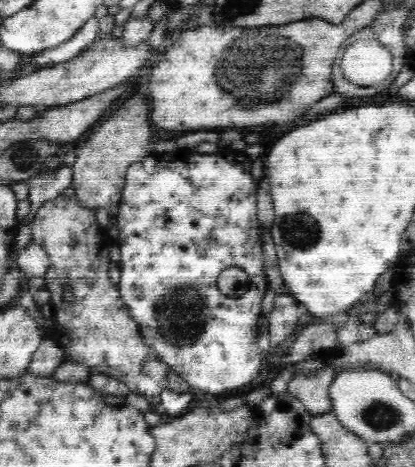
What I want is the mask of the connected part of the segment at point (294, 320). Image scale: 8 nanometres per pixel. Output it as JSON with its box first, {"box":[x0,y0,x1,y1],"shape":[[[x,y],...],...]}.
{"box":[269,293,301,347],"shape":[[[289,293],[277,294],[273,309],[269,314],[269,334],[272,347],[287,340],[287,336],[298,331],[301,326],[301,302]]]}

